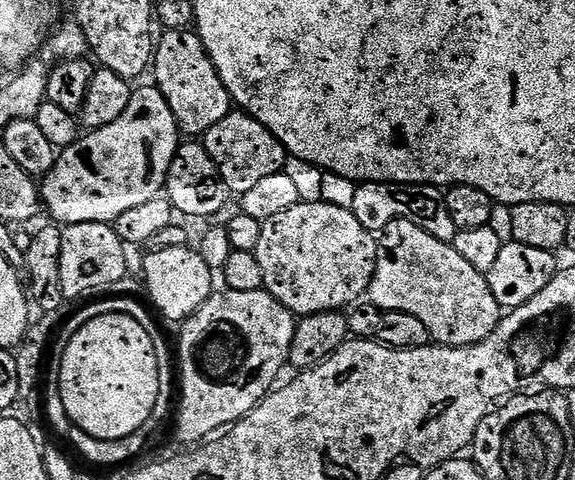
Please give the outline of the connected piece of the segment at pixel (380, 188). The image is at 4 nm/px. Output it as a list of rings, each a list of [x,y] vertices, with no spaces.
[[[384,181],[362,183],[357,186],[350,209],[371,231],[381,231],[393,221],[411,221],[416,227],[428,231],[428,235],[447,243],[452,243],[459,231],[452,219],[452,211],[448,211],[445,192],[437,185],[392,185]]]

